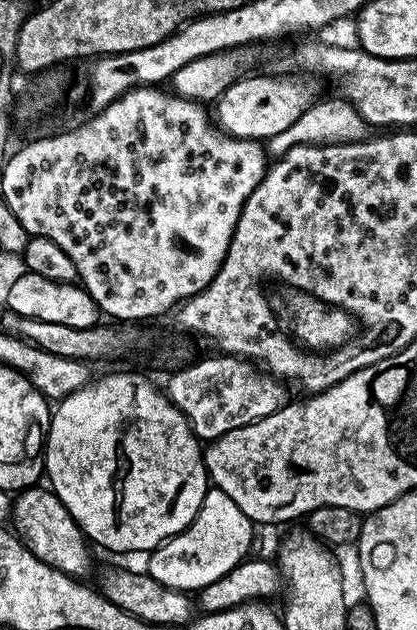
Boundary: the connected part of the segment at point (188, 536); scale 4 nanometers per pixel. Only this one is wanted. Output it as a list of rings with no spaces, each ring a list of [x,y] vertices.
[[[210,487],[203,499],[203,507],[197,517],[179,535],[164,541],[159,548],[148,554],[150,577],[163,583],[165,589],[200,591],[206,589],[215,579],[223,579],[250,556],[254,548],[255,525],[235,507],[231,495],[216,487]]]

